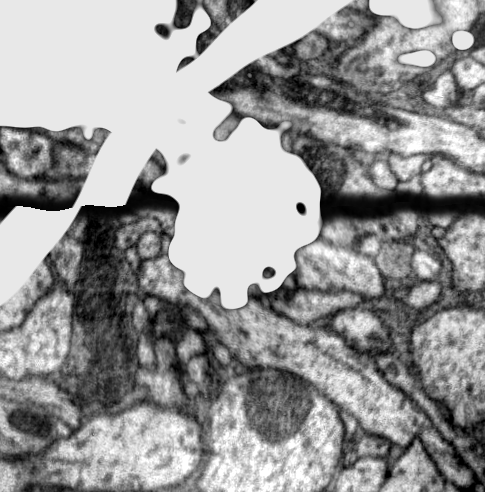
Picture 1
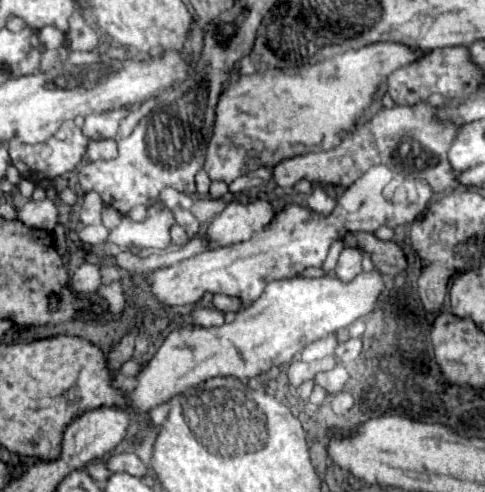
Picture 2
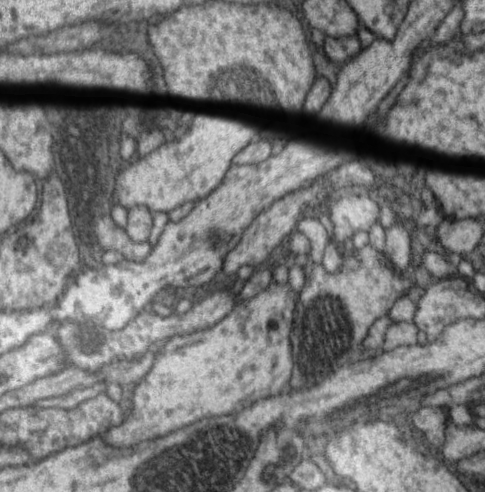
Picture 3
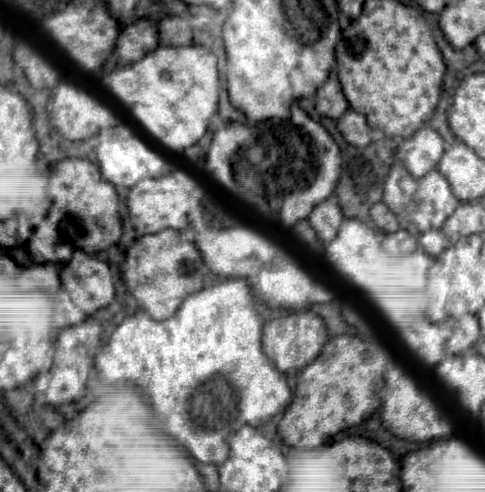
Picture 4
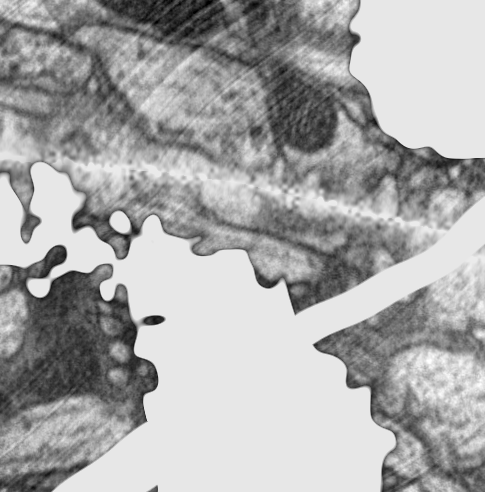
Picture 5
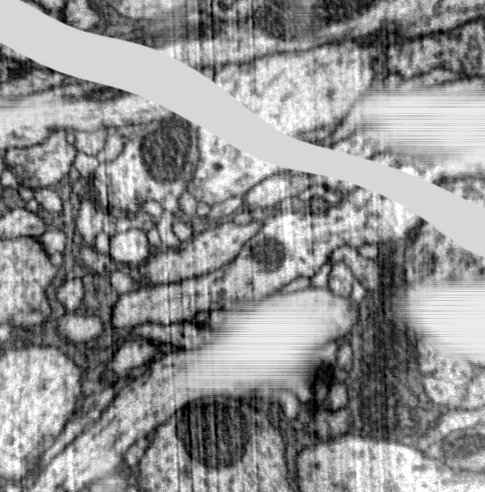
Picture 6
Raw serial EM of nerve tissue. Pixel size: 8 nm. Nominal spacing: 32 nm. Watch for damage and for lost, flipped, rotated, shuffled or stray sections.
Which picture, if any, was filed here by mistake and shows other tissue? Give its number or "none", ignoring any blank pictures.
4

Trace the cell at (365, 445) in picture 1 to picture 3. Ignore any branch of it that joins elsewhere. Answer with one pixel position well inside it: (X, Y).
(343, 49)

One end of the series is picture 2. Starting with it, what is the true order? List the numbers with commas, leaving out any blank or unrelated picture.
2, 5, 3, 6, 1

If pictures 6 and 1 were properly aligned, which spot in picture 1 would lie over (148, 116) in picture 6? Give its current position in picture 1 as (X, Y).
(342, 139)

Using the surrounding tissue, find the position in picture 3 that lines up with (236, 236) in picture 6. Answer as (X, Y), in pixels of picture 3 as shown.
(249, 249)

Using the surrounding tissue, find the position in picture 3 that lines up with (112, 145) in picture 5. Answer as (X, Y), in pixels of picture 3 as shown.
(124, 342)

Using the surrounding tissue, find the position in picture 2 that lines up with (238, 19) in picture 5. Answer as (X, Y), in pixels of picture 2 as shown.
(240, 38)

